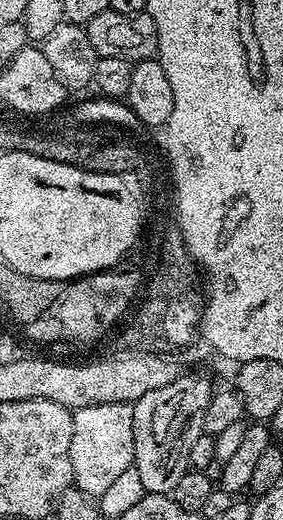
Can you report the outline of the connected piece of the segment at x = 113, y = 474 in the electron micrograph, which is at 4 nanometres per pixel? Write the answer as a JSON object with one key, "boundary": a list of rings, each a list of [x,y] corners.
{"boundary":[[[101,403],[74,410],[72,438],[69,440],[69,459],[72,461],[74,488],[86,497],[102,498],[109,486],[135,463],[133,451],[133,419],[128,403]]]}

